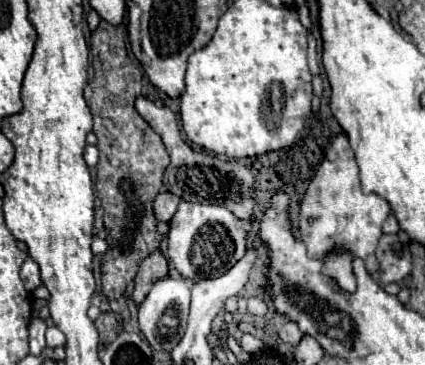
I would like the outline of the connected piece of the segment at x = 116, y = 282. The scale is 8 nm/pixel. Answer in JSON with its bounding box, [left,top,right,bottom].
[85,21,169,301]

